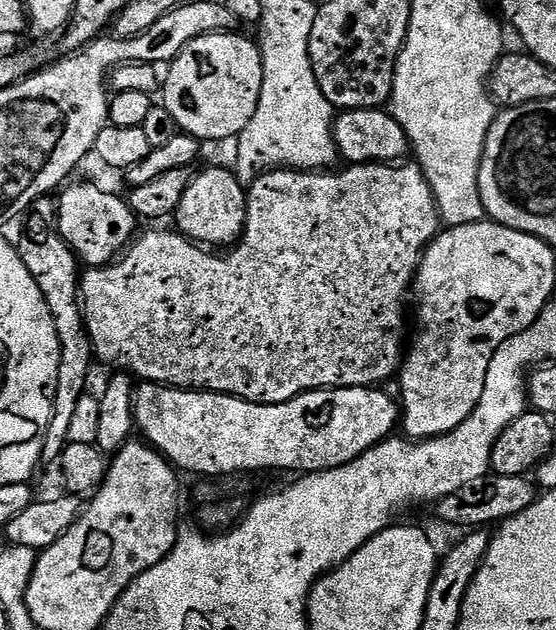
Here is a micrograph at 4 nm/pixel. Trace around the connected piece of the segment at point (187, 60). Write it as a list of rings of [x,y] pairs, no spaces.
[[[238,31],[209,33],[184,46],[181,53],[169,62],[167,69],[170,70],[164,73],[160,101],[168,111],[172,111],[172,119],[176,119],[181,132],[197,137],[203,143],[226,141],[229,137],[231,140],[237,138],[244,127],[248,127],[252,115],[256,115],[262,86],[262,56],[257,40],[250,38],[249,41],[248,38],[241,37]]]

